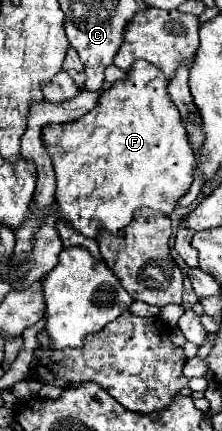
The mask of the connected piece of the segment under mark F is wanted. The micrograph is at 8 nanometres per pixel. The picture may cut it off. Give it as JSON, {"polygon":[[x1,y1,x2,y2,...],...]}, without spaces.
{"polygon":[[134,62,132,70,126,72,126,78,104,90,98,104,88,114,68,124,44,126,42,140,56,172,56,202,60,206,60,218,80,234,90,238,96,238,100,230,120,234,120,228,126,228,132,222,134,210,152,208,170,214,176,202,188,192,196,154,188,142,180,112,168,98,166,86,168,80,160,70,156,70,156,66,150,62]]}

